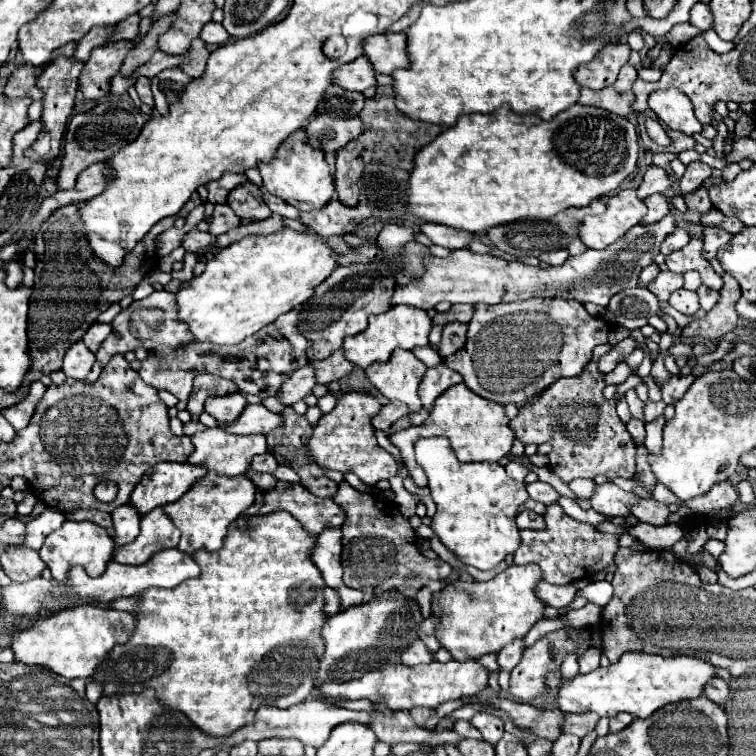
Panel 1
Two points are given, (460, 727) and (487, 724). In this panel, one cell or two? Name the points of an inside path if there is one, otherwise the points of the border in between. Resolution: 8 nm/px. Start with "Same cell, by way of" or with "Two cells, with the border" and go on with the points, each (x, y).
Two cells, with the border (469, 721), (474, 727), (476, 727), (478, 731), (480, 731), (483, 740)

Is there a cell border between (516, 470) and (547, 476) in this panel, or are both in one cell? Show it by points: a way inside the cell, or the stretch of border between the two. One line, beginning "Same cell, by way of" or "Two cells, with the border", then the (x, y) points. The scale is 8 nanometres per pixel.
Two cells, with the border (510, 461), (516, 461), (516, 459), (520, 459), (530, 469), (530, 471)

